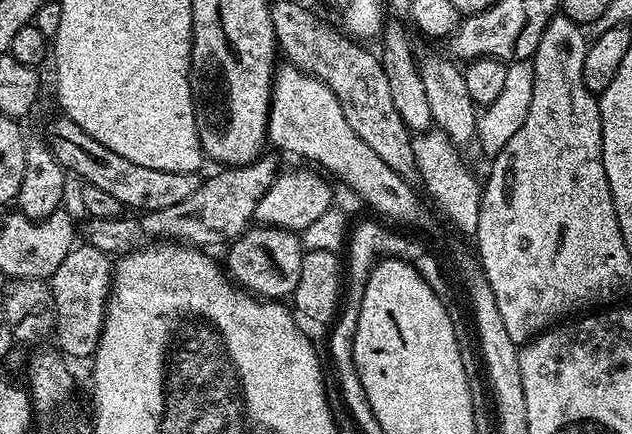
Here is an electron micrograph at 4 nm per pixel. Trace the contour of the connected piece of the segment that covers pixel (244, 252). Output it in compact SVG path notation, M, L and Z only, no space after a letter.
M252 225L239 239L231 240L228 249L226 271L237 287L257 297L280 301L291 296L298 285L298 273L302 269L305 250L297 232L271 225Z

